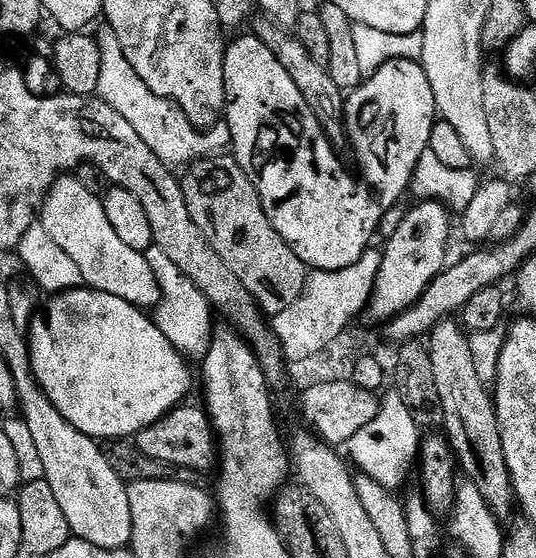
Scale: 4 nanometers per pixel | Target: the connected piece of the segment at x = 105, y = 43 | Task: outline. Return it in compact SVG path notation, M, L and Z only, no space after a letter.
M105 32L98 38L100 47L100 86L98 94L105 102L109 102L112 107L130 122L130 128L146 140L150 152L158 156L165 166L177 168L176 166L187 167L189 164L212 155L231 143L232 137L228 131L227 121L221 120L214 126L207 127L201 132L197 127L190 124L190 120L181 112L173 102L167 102L156 94L149 94L146 84L130 68L118 40L111 32Z

